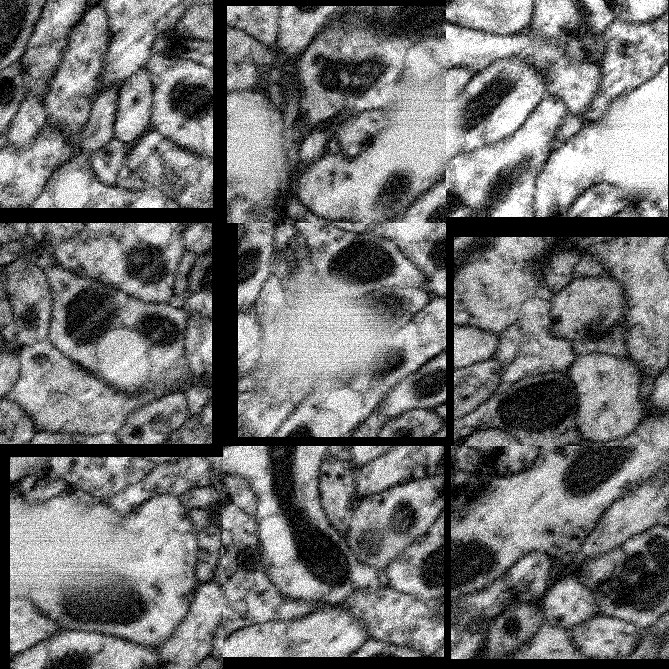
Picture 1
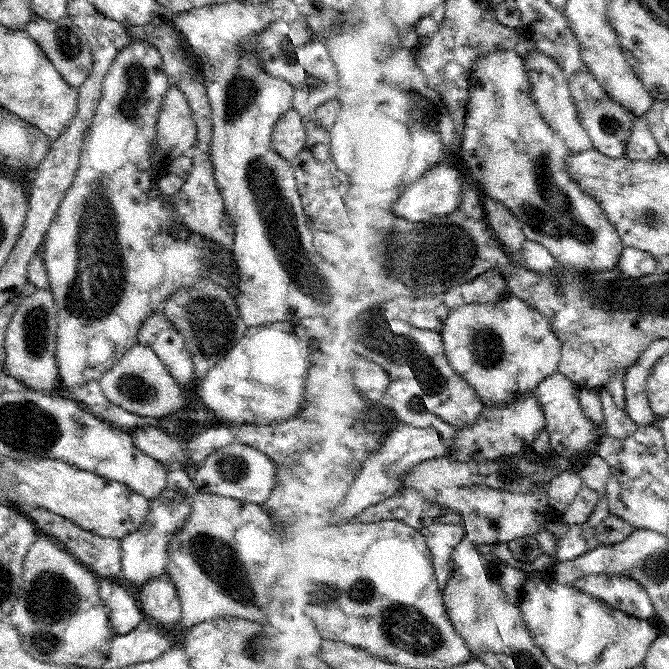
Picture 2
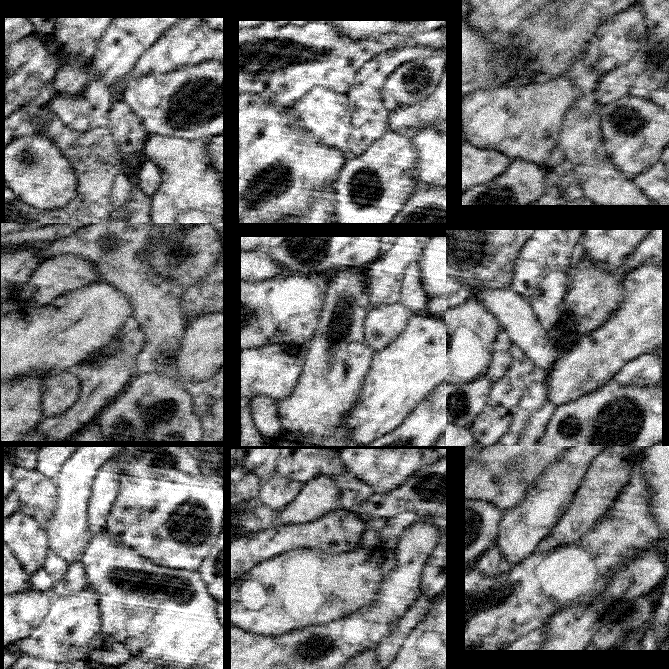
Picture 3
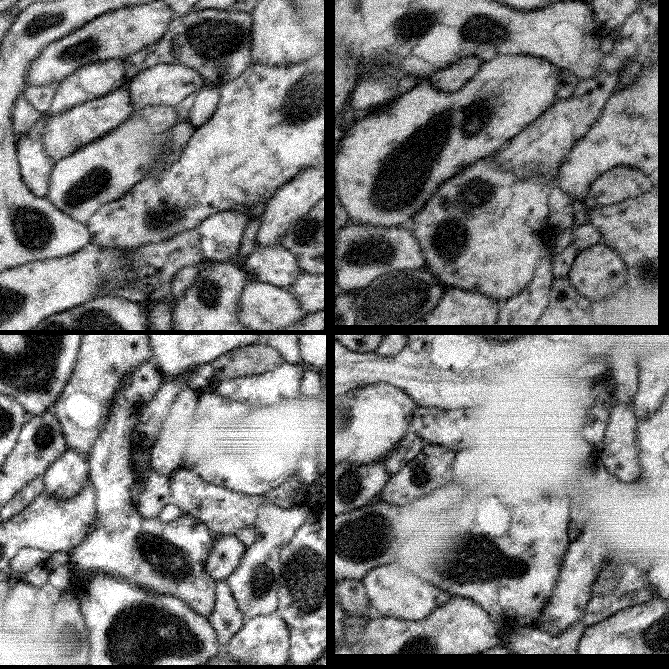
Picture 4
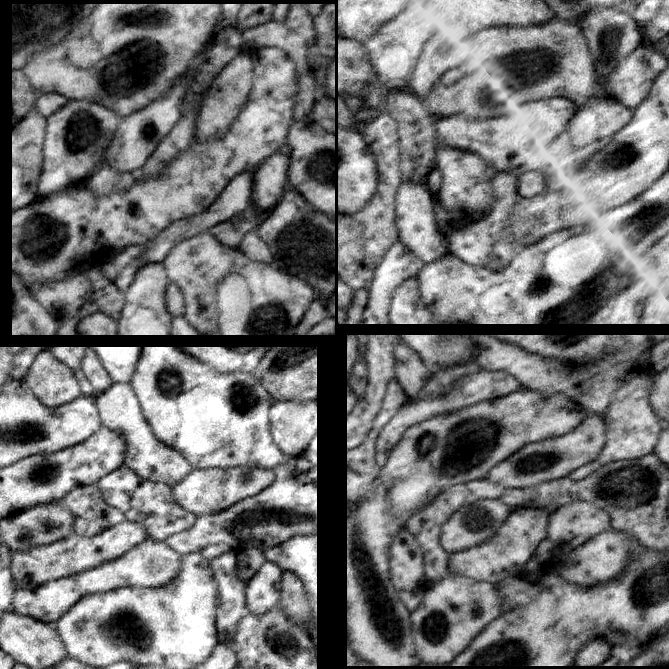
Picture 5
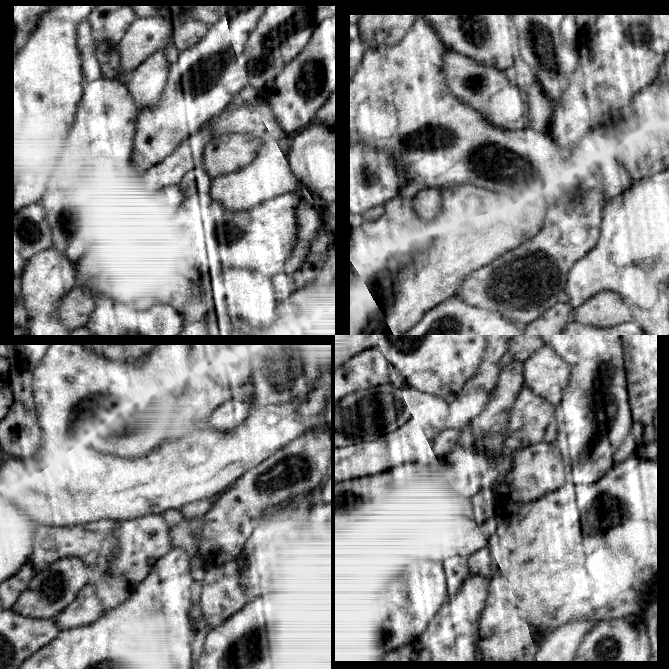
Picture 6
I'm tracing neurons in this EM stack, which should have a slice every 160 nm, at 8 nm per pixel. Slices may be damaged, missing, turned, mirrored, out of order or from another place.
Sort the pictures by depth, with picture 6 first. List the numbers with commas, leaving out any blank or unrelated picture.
6, 4, 1, 5, 3, 2

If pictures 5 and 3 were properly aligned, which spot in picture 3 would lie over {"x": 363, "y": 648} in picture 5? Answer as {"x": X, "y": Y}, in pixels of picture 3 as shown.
{"x": 300, "y": 206}

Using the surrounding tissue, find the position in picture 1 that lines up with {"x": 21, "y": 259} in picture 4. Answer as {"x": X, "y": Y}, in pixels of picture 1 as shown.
{"x": 327, "y": 600}

